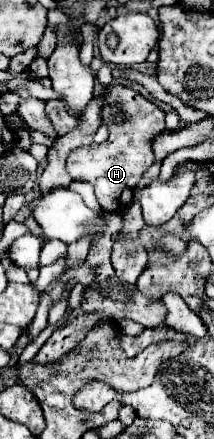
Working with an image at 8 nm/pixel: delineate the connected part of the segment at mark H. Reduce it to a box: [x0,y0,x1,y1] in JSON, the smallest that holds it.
[67,85,165,211]

